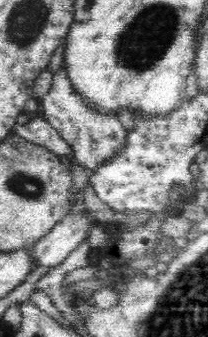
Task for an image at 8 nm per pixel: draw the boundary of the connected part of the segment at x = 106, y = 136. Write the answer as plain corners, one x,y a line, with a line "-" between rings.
62,66
53,74
51,88
41,98
41,101
43,118
70,144
73,150
72,159
76,164
94,170
96,167
108,163
114,155
117,155
118,151
121,151
122,147
125,147
127,130
120,123
118,115
104,114
96,109
90,109
82,101
80,93
76,93
76,89
72,87
66,67

